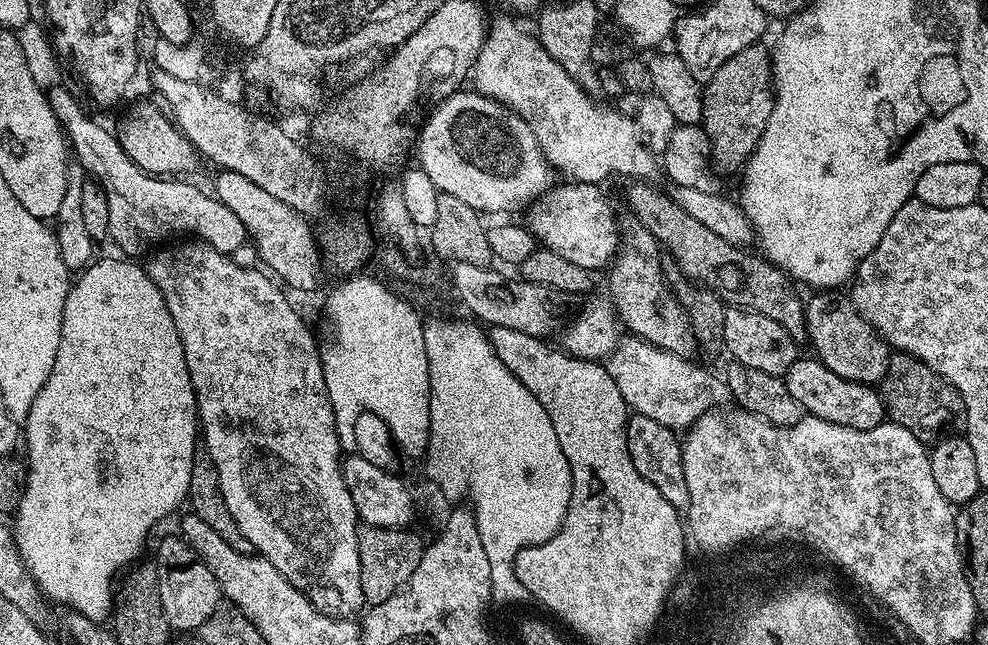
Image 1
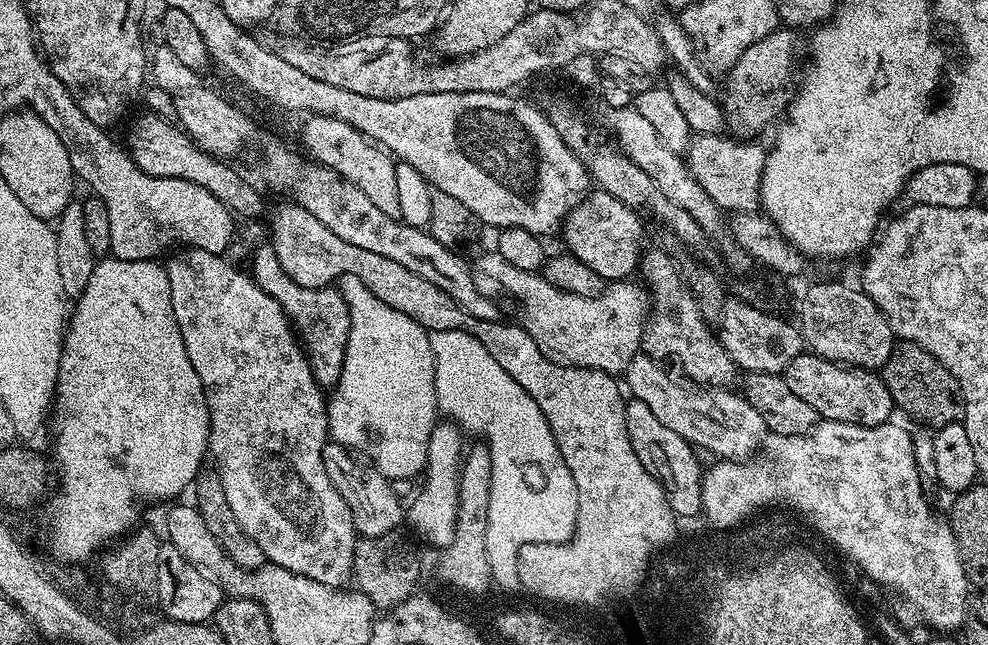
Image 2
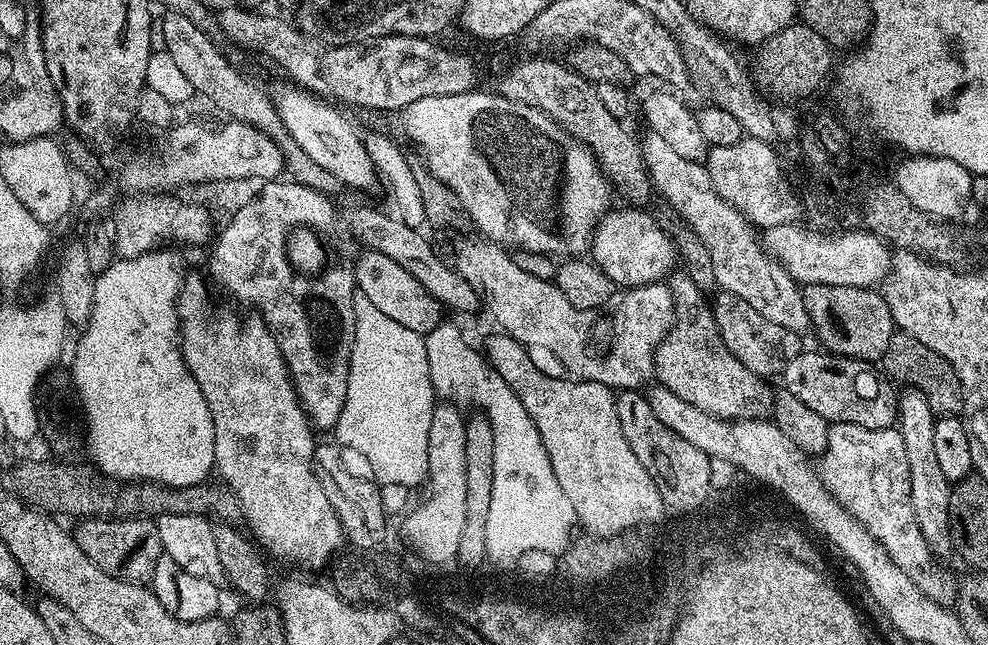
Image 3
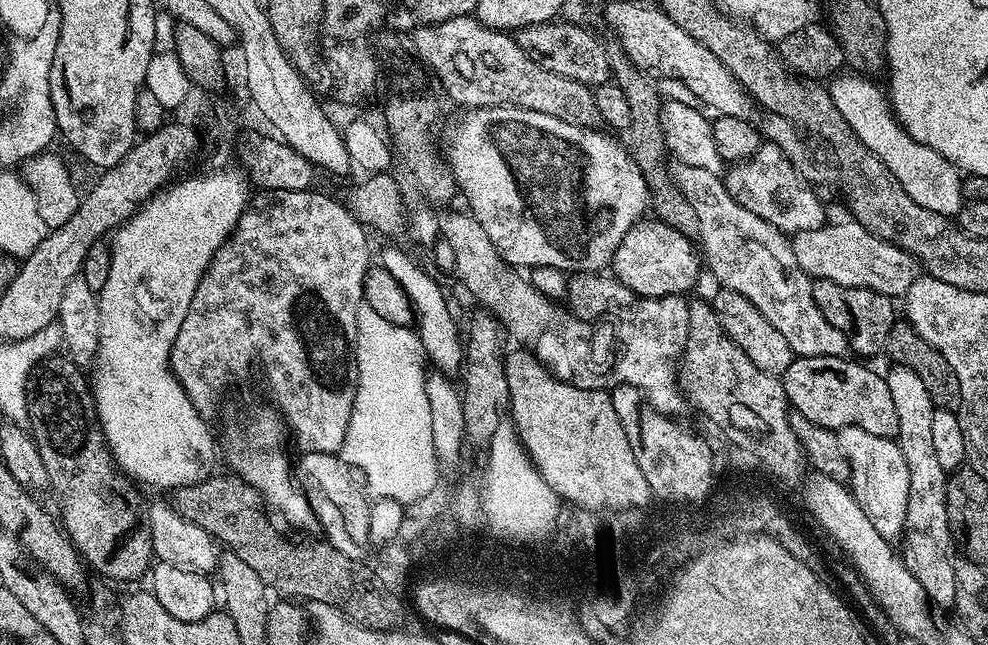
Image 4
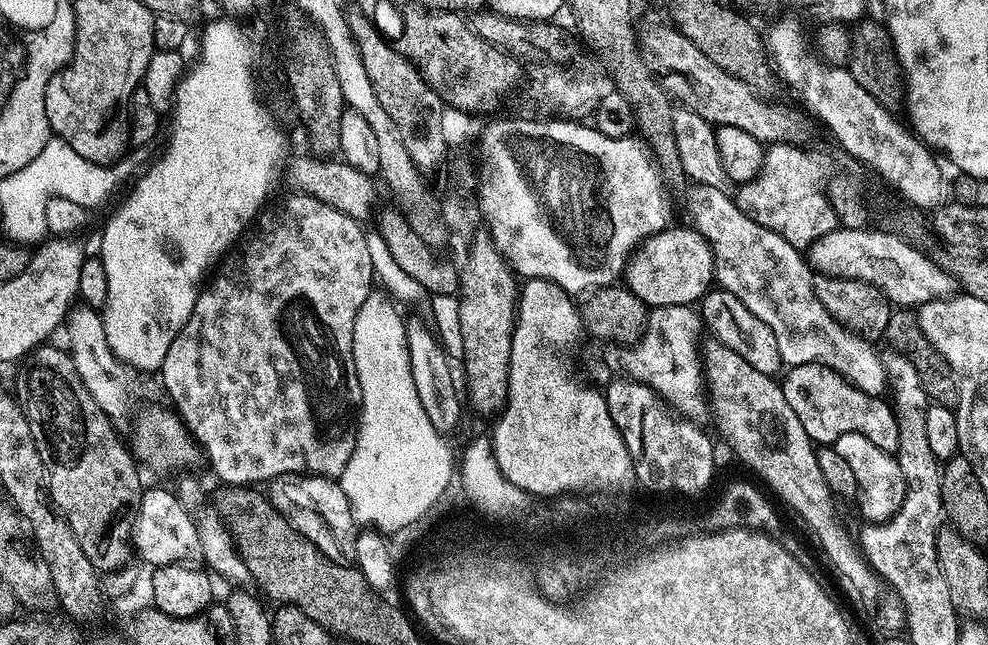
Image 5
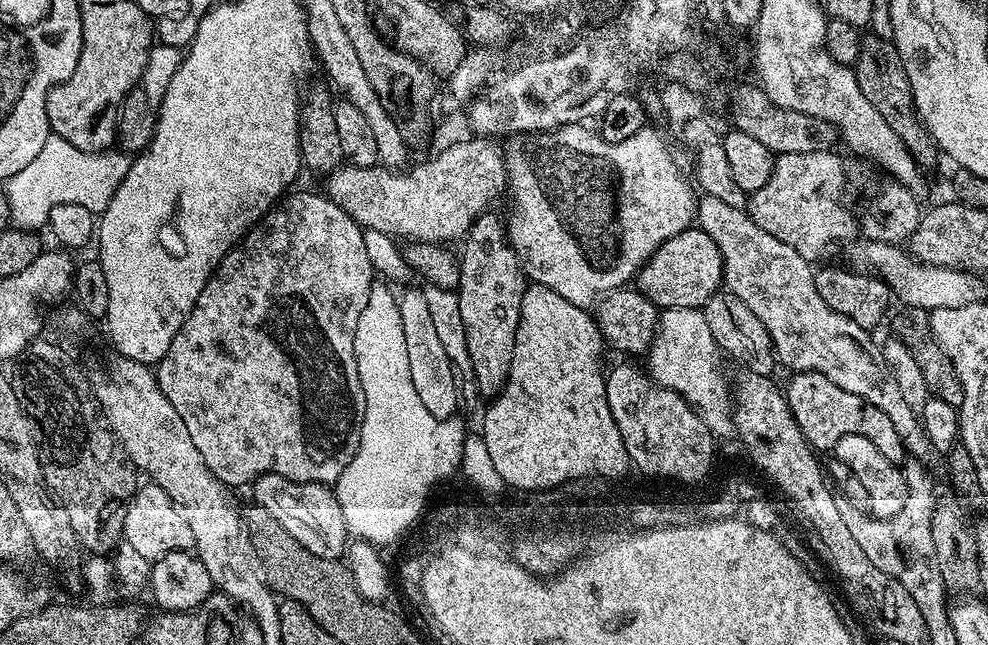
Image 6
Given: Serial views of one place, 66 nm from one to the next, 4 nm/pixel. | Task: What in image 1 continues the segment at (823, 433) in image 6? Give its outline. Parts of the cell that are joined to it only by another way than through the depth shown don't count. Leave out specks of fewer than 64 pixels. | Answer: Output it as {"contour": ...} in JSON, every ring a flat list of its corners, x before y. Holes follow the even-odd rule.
{"contour":[[798,358,783,374,786,390,804,407,805,413,817,416,838,426,850,426,854,430,874,430,874,426,885,423,884,400,873,385,850,382,850,378,838,378,834,370,815,358]]}

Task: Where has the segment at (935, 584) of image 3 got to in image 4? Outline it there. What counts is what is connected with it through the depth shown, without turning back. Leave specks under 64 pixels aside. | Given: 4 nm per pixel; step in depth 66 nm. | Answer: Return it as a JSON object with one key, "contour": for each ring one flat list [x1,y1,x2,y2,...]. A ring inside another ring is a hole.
{"contour":[[856,424,841,428,838,432,844,457,850,466,850,491,858,506,866,510,866,518,874,522,874,530,889,538,899,537,906,522,906,506,910,498,910,470,906,470,906,458,902,458,900,445,891,436,869,434]]}

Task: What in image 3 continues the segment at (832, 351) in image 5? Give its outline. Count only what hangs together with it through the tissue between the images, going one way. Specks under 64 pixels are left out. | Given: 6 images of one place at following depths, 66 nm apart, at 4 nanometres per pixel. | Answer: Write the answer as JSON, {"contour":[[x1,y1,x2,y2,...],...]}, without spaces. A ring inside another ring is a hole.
{"contour":[[645,131,640,144,644,155,644,165,648,168,648,179,652,187,661,194,660,198,671,205,688,225,702,238,706,251,710,253,710,262,714,262,716,288,722,292,738,294,742,302,750,302,762,318,786,326,786,330,797,334,809,331,808,315,804,305,804,294,801,285,797,284,786,269,777,260,773,260,765,250,757,229,749,224,741,212,734,210,710,182,707,167,701,161,681,158,659,134]]}

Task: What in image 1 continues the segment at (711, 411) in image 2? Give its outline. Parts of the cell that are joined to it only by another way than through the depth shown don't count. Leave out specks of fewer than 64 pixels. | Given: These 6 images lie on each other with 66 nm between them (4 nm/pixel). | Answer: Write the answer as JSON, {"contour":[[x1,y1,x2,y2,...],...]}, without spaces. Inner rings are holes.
{"contour":[[628,334,607,357,606,367,610,378,614,378,614,386,622,390,622,398,635,415,654,418,654,422,662,422,662,426,673,430,687,430,702,414,727,405,724,403,730,400,727,383,692,362]]}

